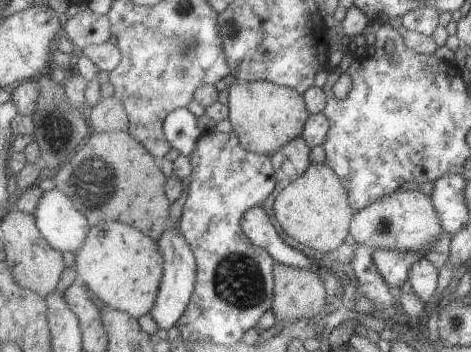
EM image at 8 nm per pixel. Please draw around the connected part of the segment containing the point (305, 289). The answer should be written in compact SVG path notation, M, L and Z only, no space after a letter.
M277 263L276 320L296 322L300 318L316 318L328 304L326 282L314 270Z

